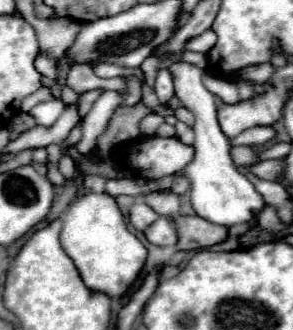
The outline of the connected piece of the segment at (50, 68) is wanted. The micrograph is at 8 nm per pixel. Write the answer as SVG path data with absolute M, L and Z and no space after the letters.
M39 51L35 57L35 69L41 73L41 83L43 86L52 87L57 81L57 59L51 57L45 51Z

